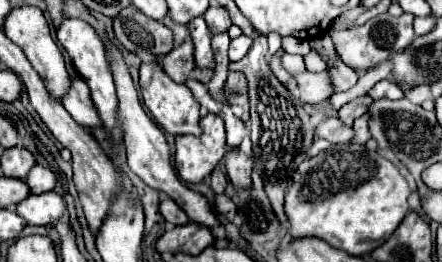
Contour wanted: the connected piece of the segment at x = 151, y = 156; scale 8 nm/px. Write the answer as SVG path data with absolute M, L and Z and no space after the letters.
M107 41L105 43L105 55L107 55L107 63L111 67L111 73L113 73L113 79L115 79L115 87L117 87L117 97L119 97L119 107L117 107L117 119L121 123L121 129L123 129L123 143L125 143L125 149L127 149L127 163L129 163L129 169L141 179L145 181L149 187L157 189L157 191L163 191L167 193L187 215L191 221L197 221L201 225L207 225L207 227L217 227L219 221L217 217L213 215L207 199L197 193L197 191L191 191L189 187L185 187L177 175L173 173L173 167L171 167L171 151L169 151L169 145L165 141L165 135L163 131L149 119L149 115L145 113L145 109L141 107L141 101L139 101L139 95L137 95L137 89L133 85L133 79L129 75L129 69L125 65L125 59L121 55L121 49L119 45Z

